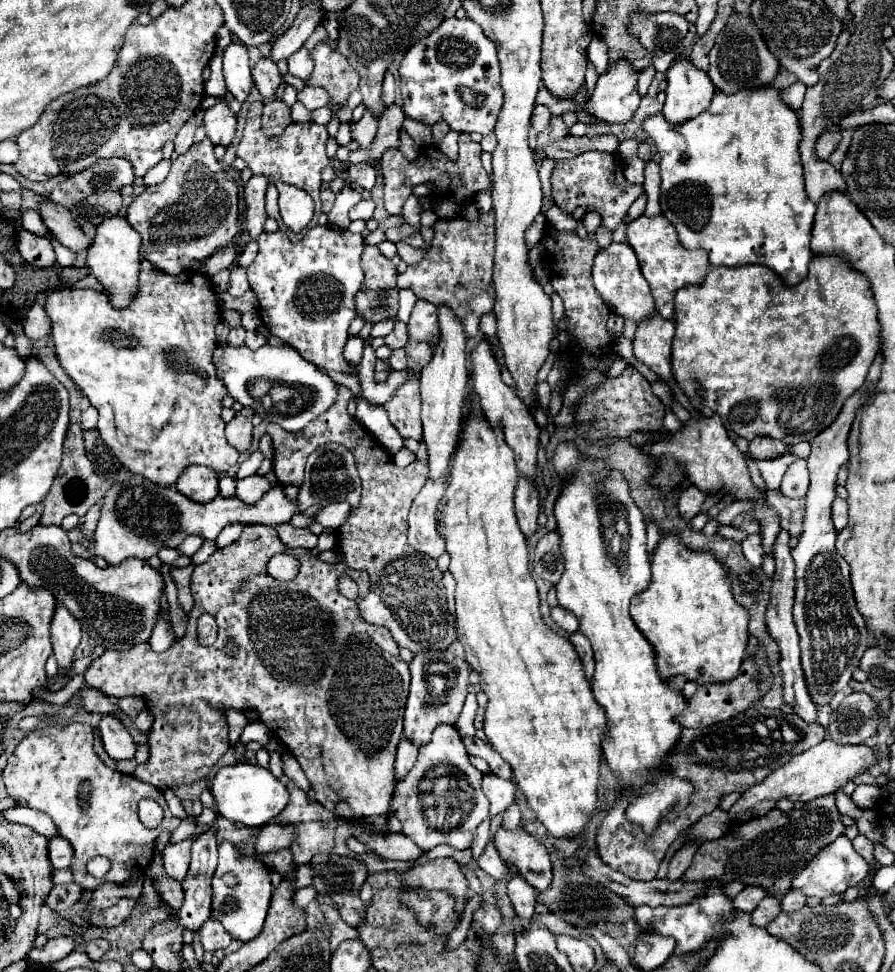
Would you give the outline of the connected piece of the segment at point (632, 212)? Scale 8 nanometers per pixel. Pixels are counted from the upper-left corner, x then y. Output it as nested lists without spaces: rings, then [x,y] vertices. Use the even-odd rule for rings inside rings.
[[[641,194],[641,196],[635,200],[635,204],[633,204],[633,206],[629,208],[629,212],[627,212],[627,218],[624,218],[623,221],[631,222],[631,220],[639,218],[643,212],[645,212],[645,194]]]

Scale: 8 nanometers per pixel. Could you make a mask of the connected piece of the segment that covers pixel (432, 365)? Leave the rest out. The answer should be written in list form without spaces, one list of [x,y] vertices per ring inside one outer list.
[[[441,304],[437,308],[439,318],[439,330],[441,340],[439,348],[433,356],[433,360],[421,370],[421,422],[423,422],[423,442],[429,452],[429,470],[431,478],[443,476],[453,460],[453,452],[459,440],[459,428],[461,428],[461,404],[463,398],[469,394],[467,388],[467,336],[463,322],[459,316],[447,306]]]

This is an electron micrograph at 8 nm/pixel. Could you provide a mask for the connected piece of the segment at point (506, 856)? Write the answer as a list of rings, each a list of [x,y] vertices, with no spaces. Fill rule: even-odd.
[[[499,826],[495,834],[495,848],[503,862],[513,864],[521,878],[535,890],[543,892],[551,884],[551,860],[543,844],[539,844],[527,830],[507,830]]]

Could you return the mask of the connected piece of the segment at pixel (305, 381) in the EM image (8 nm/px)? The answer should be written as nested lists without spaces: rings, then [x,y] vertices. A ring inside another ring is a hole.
[[[219,344],[213,354],[213,362],[217,364],[217,374],[227,386],[227,392],[243,406],[253,408],[255,414],[261,416],[263,422],[279,424],[289,432],[303,430],[311,420],[325,414],[339,396],[339,384],[335,384],[325,372],[321,372],[313,362],[307,362],[293,346],[261,346],[259,350],[233,348],[227,344]],[[273,384],[283,384],[293,388],[291,404],[275,404],[269,398],[269,390]]]

